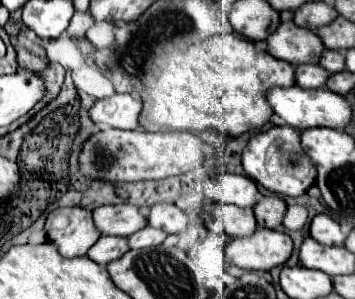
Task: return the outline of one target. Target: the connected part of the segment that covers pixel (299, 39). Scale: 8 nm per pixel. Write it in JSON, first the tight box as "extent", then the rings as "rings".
{"extent":[267,21,323,65],"rings":[[[283,21],[277,31],[267,37],[267,51],[291,65],[317,63],[323,49],[321,39],[313,31],[299,27],[297,35],[297,25],[293,21]]]}

